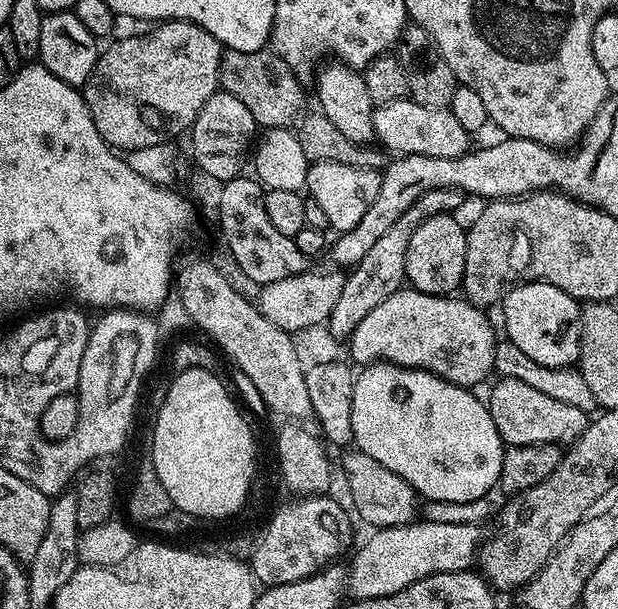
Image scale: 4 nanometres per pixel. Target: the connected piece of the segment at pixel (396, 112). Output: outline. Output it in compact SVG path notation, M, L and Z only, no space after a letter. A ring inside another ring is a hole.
M411 99L391 101L379 106L374 112L374 129L376 141L389 154L392 152L392 155L413 153L435 157L461 157L470 149L470 134L466 127L462 127L462 123L458 123L458 119L454 119L451 108L422 107L422 103L414 103Z

